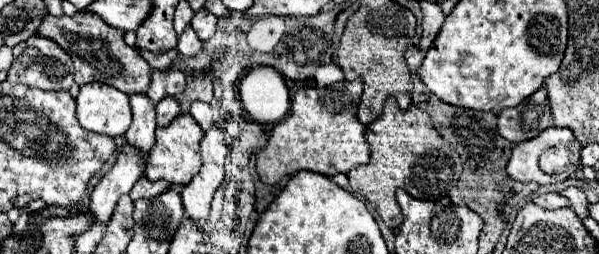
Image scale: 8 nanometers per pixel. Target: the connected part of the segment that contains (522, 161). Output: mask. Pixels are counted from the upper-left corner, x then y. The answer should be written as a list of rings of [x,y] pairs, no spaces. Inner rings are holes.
[[[549,127],[545,129],[541,135],[525,141],[525,143],[517,143],[511,151],[509,163],[507,163],[507,175],[513,181],[523,181],[523,183],[537,183],[537,185],[547,185],[547,183],[559,183],[567,177],[573,175],[573,171],[565,171],[559,175],[547,175],[539,169],[537,161],[541,157],[541,153],[553,145],[571,145],[573,153],[575,153],[575,167],[579,163],[579,151],[581,145],[577,143],[577,139],[573,137],[573,133],[569,129],[557,129],[557,127]]]

